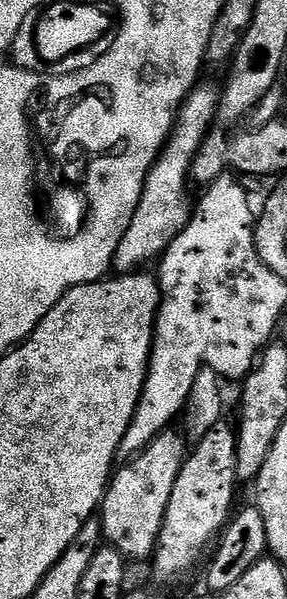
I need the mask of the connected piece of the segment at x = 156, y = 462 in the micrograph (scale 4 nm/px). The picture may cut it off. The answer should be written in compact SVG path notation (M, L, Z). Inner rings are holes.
M171 432L159 433L143 453L130 458L127 466L112 476L103 495L103 541L132 562L143 561L146 557L148 560L154 554L161 523L165 519L165 507L169 503L169 495L173 495L173 483L177 483L179 469L185 460L184 438Z

